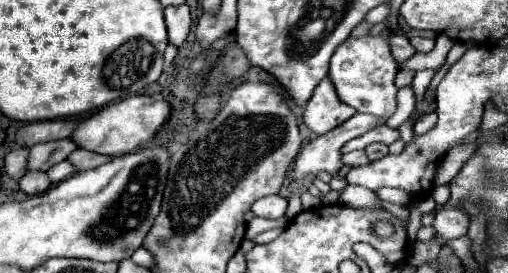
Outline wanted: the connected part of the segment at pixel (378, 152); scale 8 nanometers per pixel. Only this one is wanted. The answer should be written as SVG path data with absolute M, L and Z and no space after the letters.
M382 143L370 144L365 149L366 155L370 161L378 160L389 153L388 146Z

